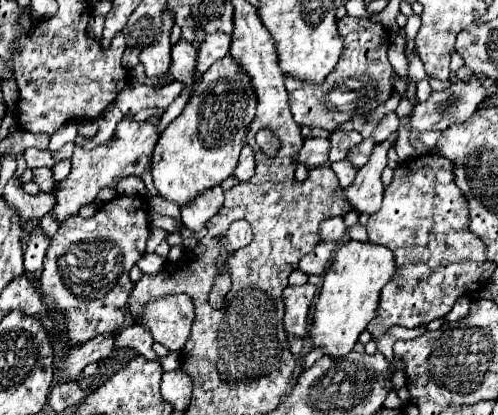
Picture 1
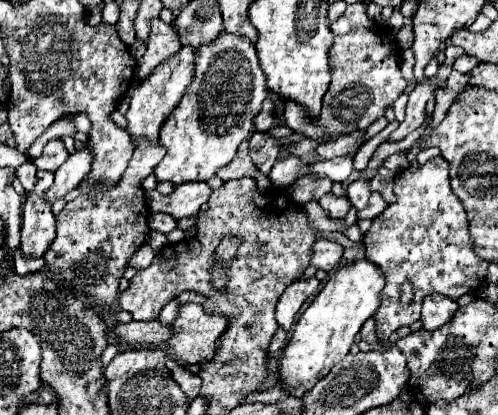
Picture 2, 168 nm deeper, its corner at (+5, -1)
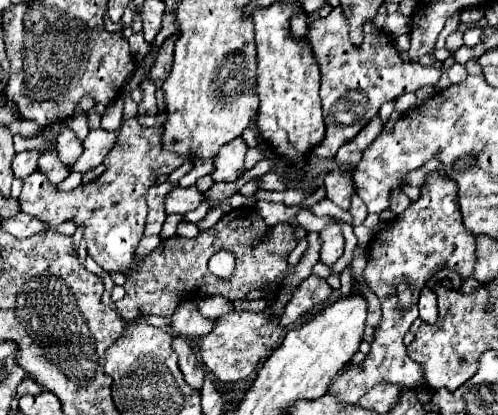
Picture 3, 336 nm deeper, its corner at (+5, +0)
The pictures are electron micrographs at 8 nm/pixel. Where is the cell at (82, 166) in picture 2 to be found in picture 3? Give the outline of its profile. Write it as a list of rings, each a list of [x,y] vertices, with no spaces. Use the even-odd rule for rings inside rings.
[[[106,129],[90,131],[90,135],[84,139],[84,153],[70,167],[70,171],[86,173],[88,169],[100,165],[114,145],[116,145],[116,131],[106,131]]]

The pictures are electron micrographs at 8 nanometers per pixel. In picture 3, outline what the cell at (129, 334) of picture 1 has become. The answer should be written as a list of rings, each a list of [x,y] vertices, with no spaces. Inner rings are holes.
[[[221,295],[199,299],[197,301],[197,305],[200,313],[202,313],[205,317],[210,318],[217,318],[234,311],[231,302]]]

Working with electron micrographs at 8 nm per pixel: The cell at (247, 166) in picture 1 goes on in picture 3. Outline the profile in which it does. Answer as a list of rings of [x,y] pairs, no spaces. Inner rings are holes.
[[[242,137],[234,139],[232,143],[228,143],[228,147],[222,147],[216,155],[216,171],[212,173],[212,179],[218,183],[232,183],[240,177],[240,171],[244,167],[244,157],[246,157],[246,143],[242,141]]]

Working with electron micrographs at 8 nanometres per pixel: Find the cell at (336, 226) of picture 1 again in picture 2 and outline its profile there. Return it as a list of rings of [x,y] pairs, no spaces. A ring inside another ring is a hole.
[[[332,192],[320,198],[320,206],[322,206],[322,210],[324,210],[332,220],[342,220],[342,218],[348,214],[348,210],[350,210],[348,198],[334,196]]]

